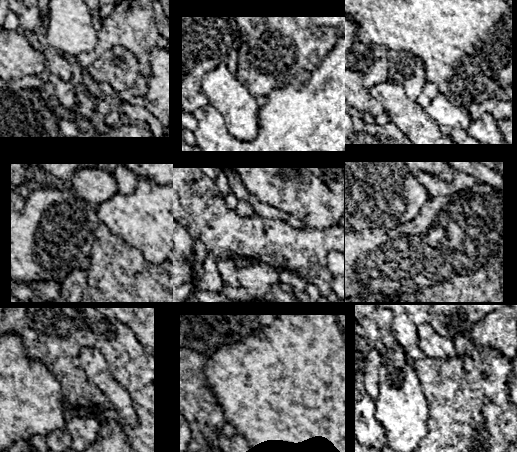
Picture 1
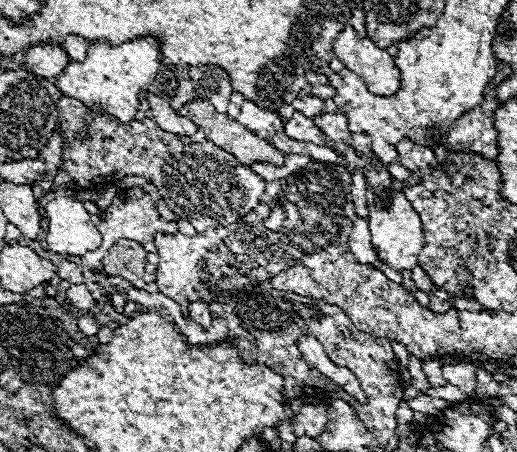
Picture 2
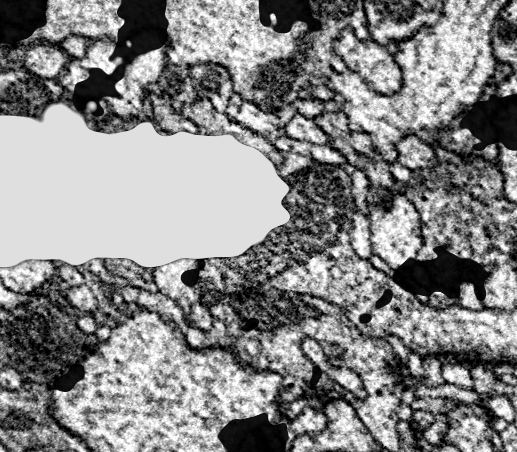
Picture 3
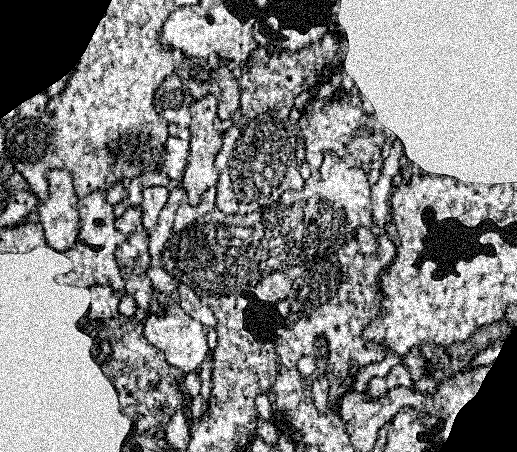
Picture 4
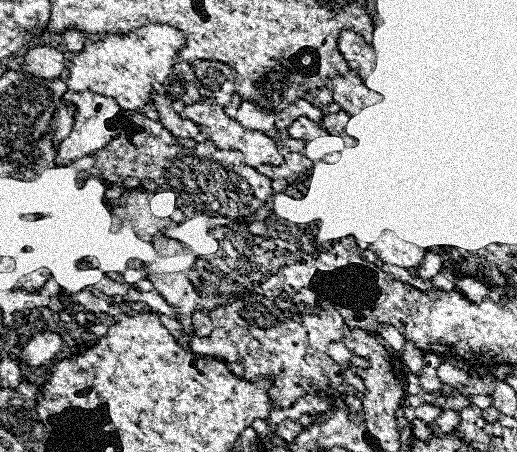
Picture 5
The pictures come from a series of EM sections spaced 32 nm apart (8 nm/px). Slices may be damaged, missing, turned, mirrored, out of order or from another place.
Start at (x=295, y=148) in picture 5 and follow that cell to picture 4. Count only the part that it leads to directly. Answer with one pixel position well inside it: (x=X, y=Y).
(x=161, y=234)

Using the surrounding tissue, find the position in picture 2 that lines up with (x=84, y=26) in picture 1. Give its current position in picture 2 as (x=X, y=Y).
(x=84, y=225)

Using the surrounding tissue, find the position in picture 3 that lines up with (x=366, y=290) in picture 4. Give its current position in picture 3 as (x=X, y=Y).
(x=241, y=351)

